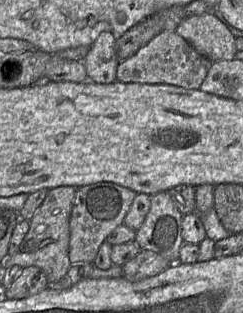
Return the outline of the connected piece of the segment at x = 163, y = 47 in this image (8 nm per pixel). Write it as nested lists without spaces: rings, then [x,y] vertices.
[[[162,31],[131,57],[120,61],[117,80],[124,83],[168,84],[199,89],[213,62],[175,31]]]

